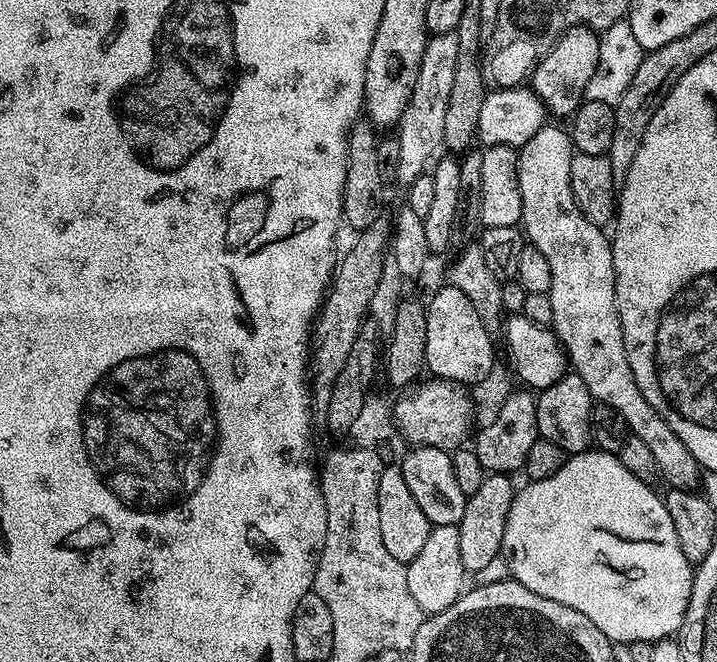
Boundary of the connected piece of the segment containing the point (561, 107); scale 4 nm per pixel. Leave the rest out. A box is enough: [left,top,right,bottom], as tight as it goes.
[530,24,599,118]

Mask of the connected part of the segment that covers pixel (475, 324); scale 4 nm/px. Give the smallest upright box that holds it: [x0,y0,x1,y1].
[424,283,496,386]

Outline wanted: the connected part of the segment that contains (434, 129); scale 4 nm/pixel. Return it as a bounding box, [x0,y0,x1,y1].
[396,32,458,185]

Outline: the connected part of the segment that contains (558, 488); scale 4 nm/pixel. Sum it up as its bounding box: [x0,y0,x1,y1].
[500,450,690,644]

